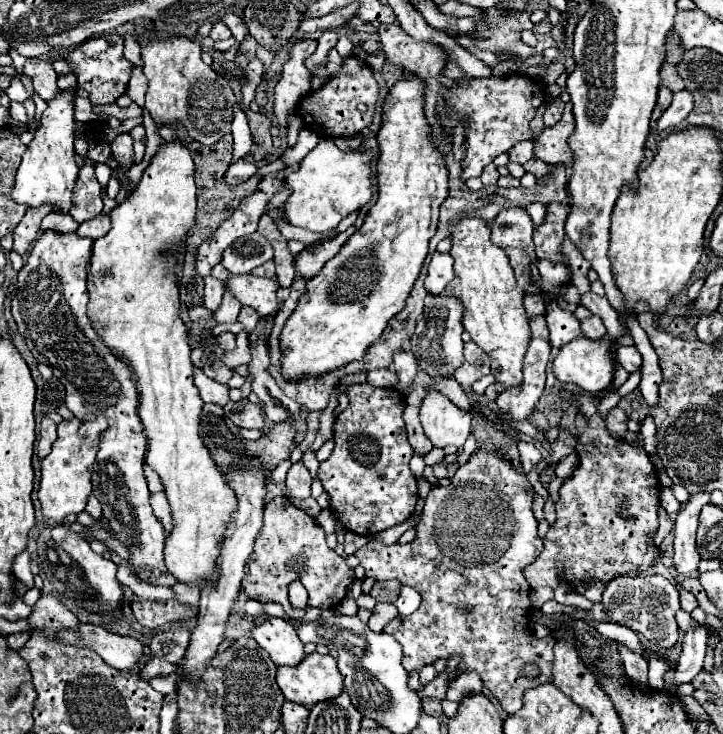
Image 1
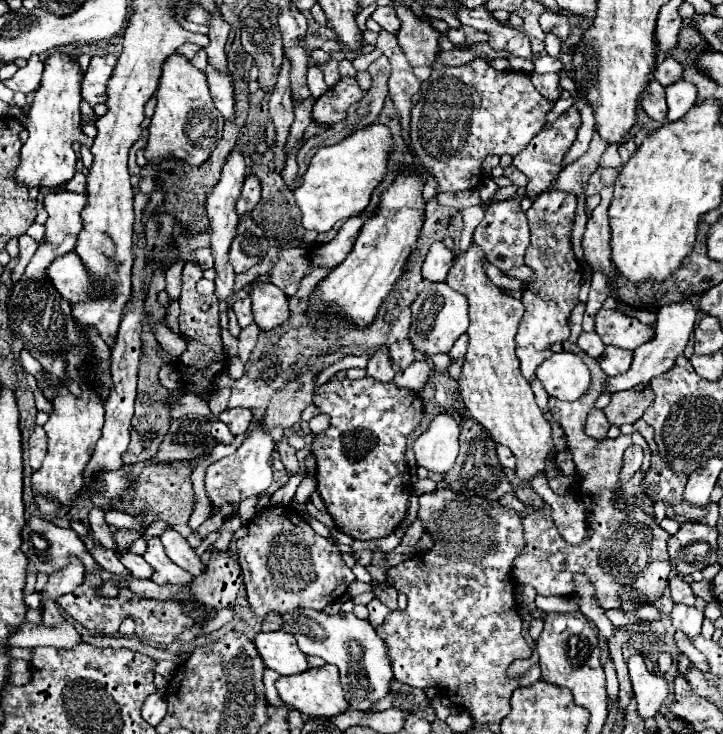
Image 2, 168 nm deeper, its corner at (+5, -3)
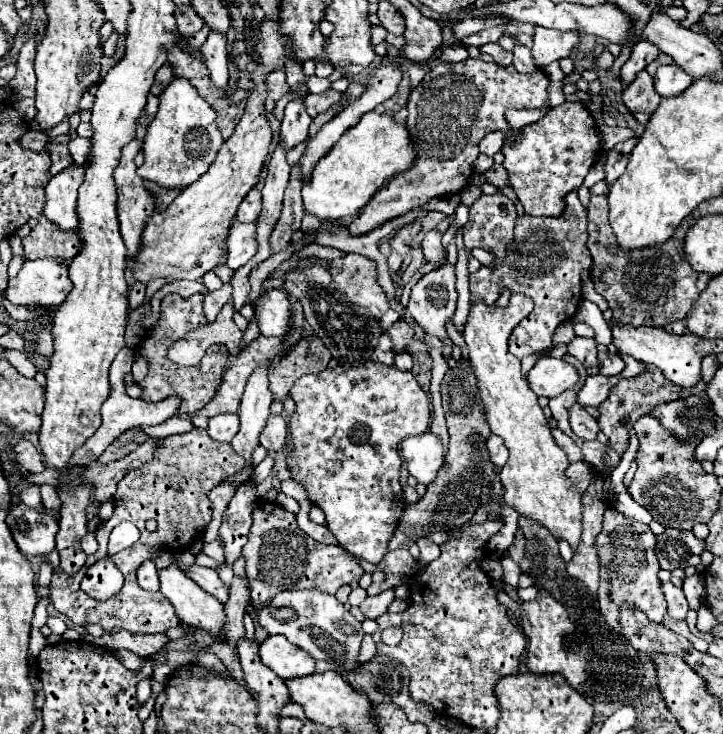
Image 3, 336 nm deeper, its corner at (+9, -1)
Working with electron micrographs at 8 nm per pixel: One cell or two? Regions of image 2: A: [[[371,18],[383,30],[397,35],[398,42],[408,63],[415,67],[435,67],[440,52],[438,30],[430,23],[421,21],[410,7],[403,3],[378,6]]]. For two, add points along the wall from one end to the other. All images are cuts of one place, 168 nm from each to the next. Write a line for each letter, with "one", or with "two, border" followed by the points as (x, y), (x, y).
A: two, border (393, 4), (400, 23), (397, 34)

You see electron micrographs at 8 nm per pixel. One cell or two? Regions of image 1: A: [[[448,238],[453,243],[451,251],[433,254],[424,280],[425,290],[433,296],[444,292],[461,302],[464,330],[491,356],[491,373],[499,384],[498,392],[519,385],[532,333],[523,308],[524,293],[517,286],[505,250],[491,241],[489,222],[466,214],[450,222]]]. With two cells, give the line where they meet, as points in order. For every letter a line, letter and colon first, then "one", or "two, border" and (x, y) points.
A: two, border (449, 253), (453, 259), (453, 275), (444, 287), (444, 291)

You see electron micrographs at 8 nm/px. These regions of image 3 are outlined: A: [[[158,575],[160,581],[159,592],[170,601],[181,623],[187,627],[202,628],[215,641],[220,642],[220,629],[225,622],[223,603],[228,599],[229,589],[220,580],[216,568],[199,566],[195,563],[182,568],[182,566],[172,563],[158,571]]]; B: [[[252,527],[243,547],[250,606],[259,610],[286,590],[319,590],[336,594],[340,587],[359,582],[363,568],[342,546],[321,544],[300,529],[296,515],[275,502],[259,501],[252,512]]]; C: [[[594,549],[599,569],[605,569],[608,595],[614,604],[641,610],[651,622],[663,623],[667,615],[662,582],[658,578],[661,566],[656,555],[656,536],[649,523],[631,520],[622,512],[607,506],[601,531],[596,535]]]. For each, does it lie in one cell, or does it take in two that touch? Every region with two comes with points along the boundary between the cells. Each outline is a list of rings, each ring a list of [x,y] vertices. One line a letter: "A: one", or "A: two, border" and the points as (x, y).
A: two, border (183, 568), (184, 572), (192, 580), (222, 603)
B: one
C: one

